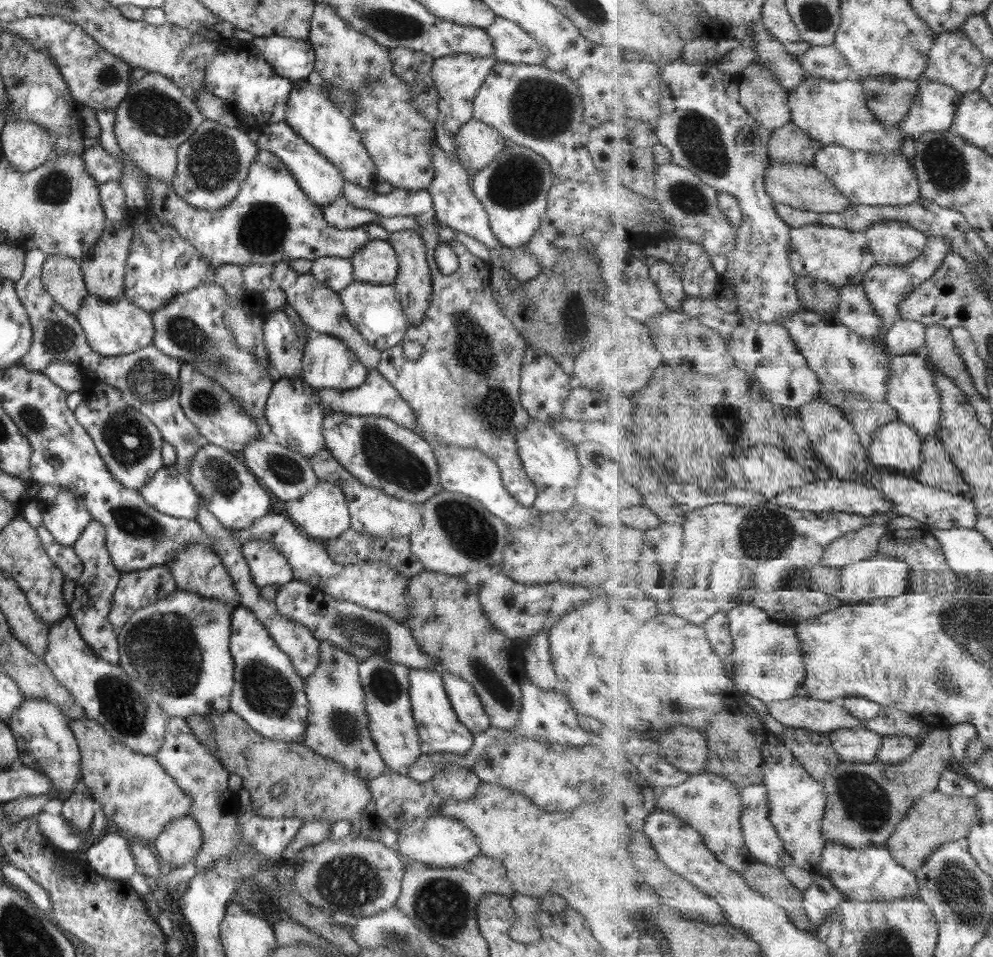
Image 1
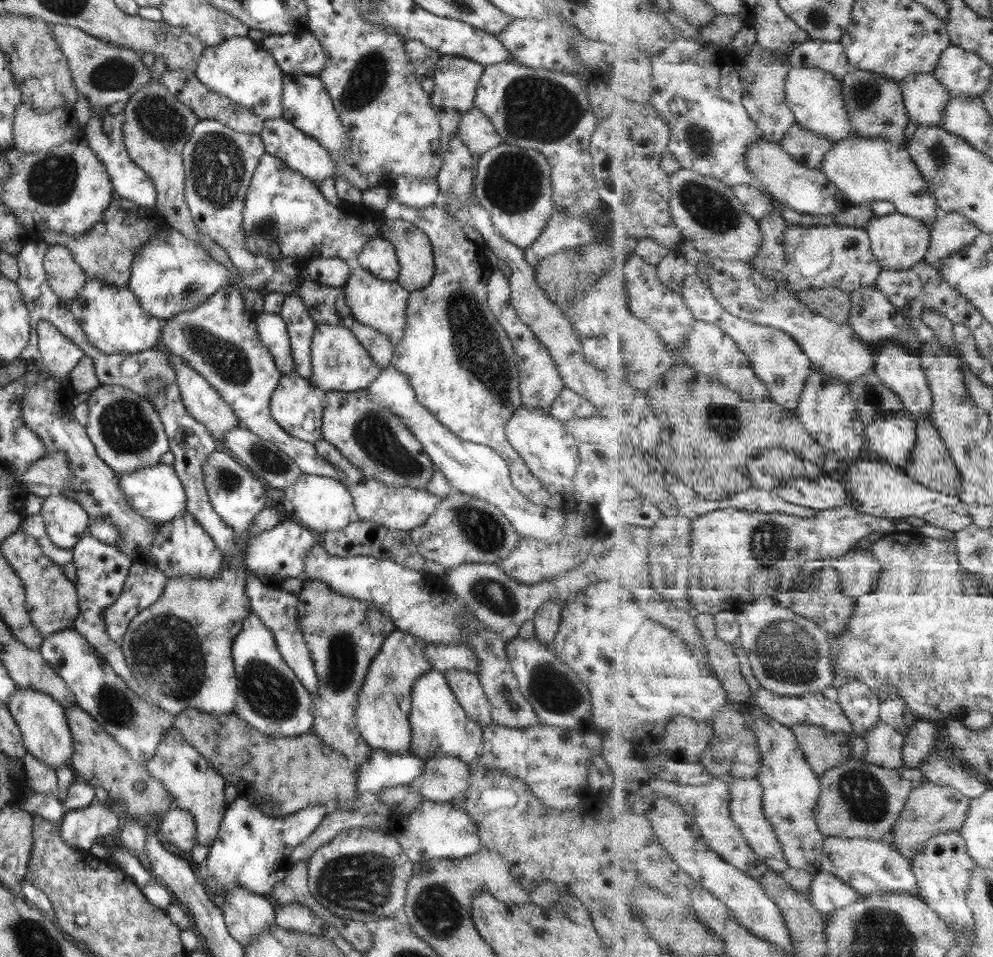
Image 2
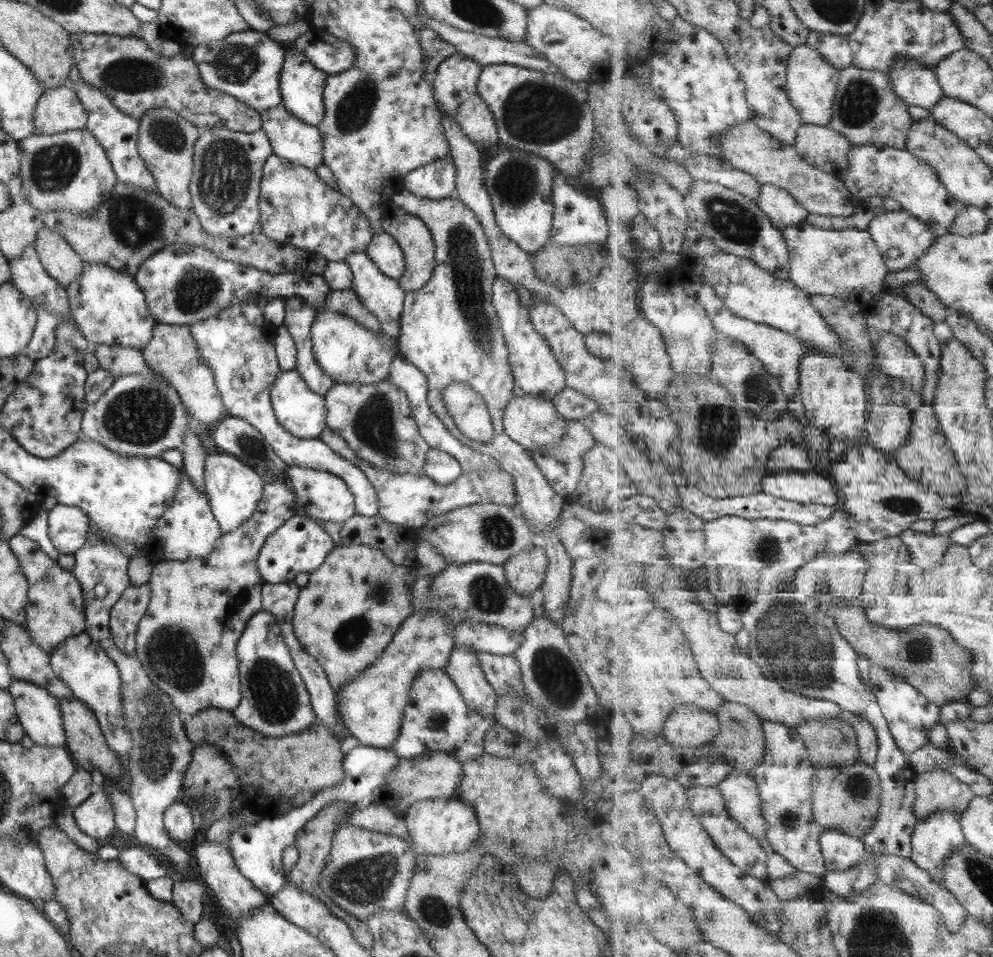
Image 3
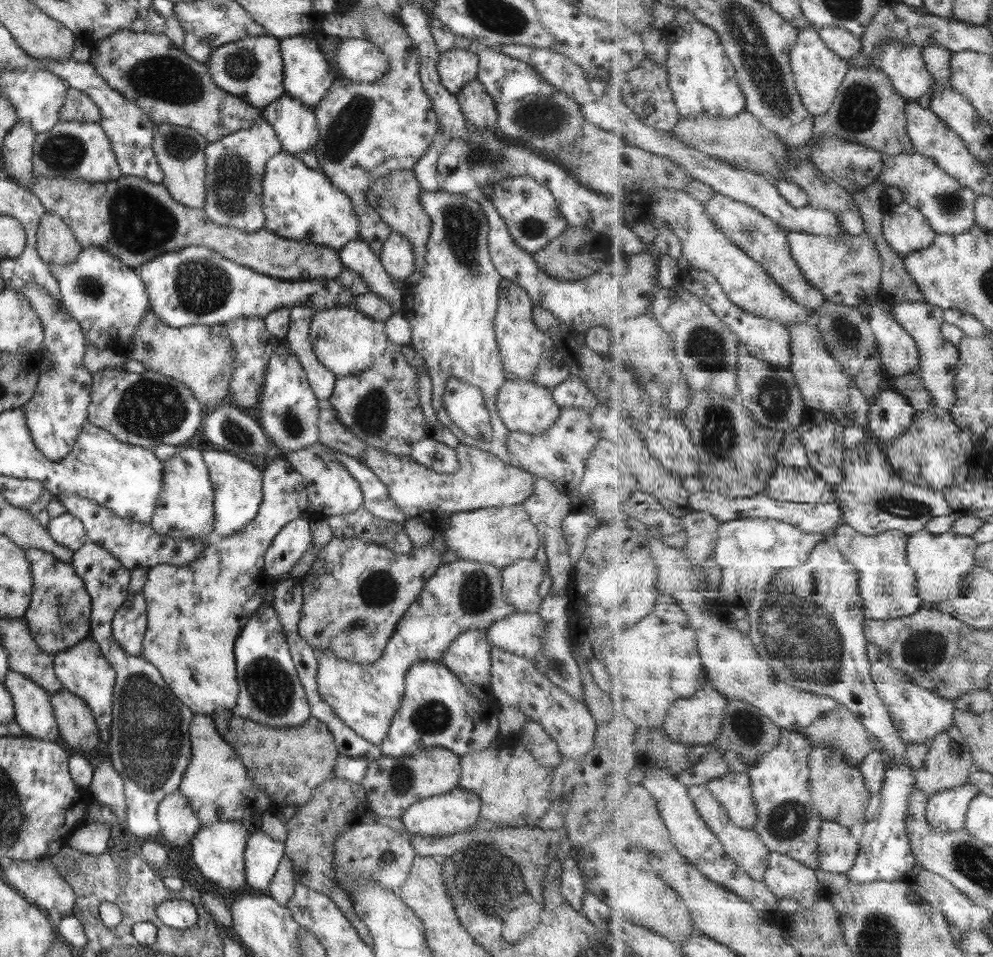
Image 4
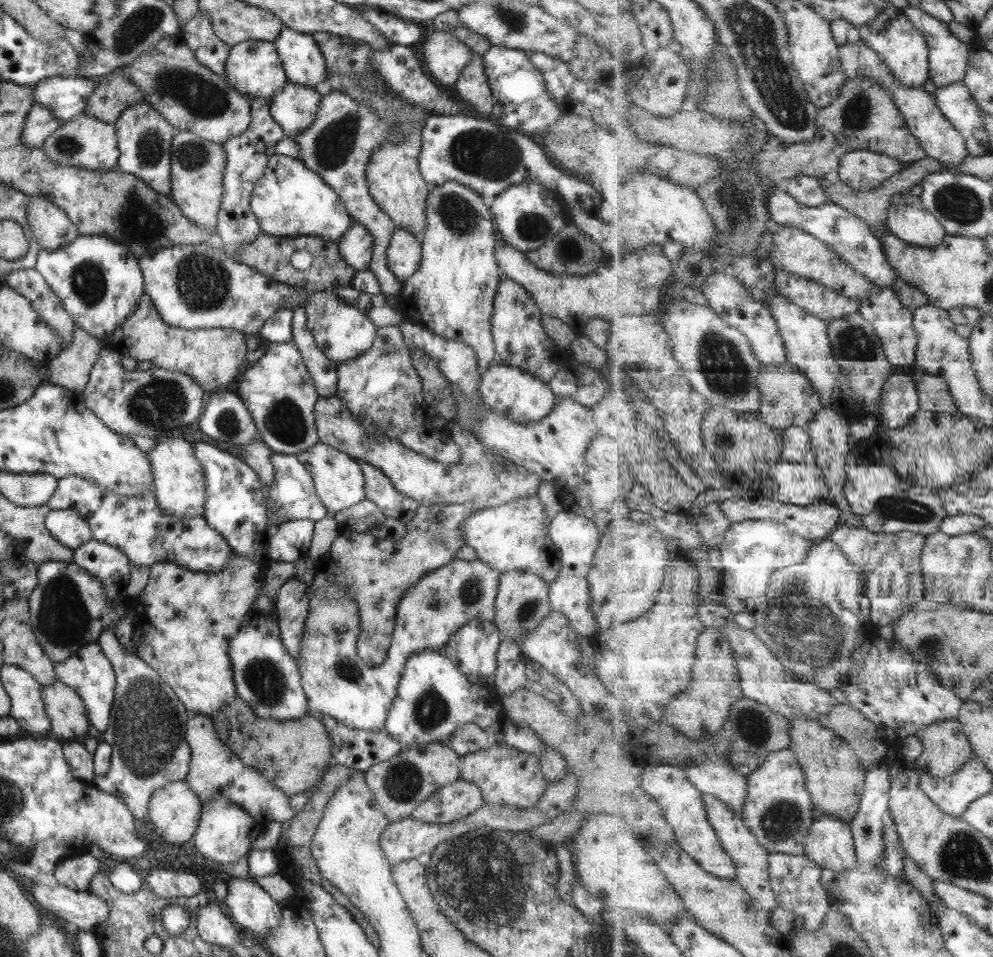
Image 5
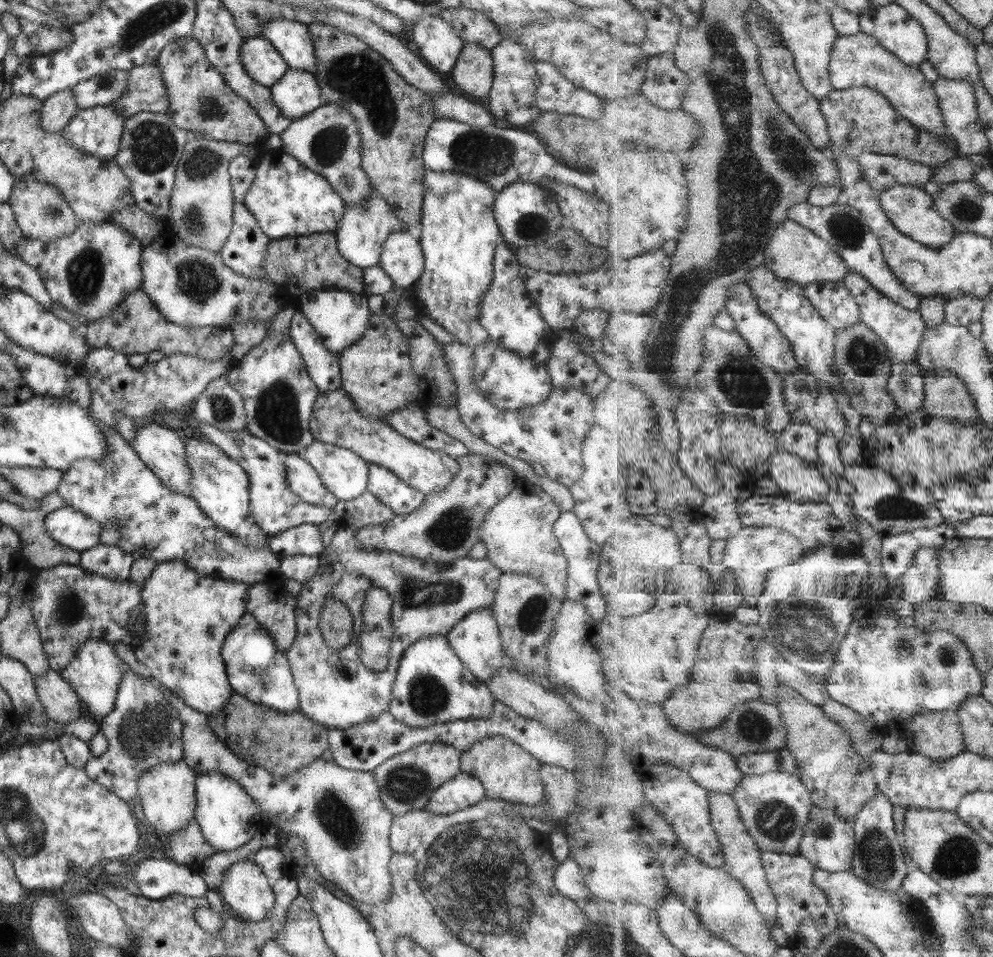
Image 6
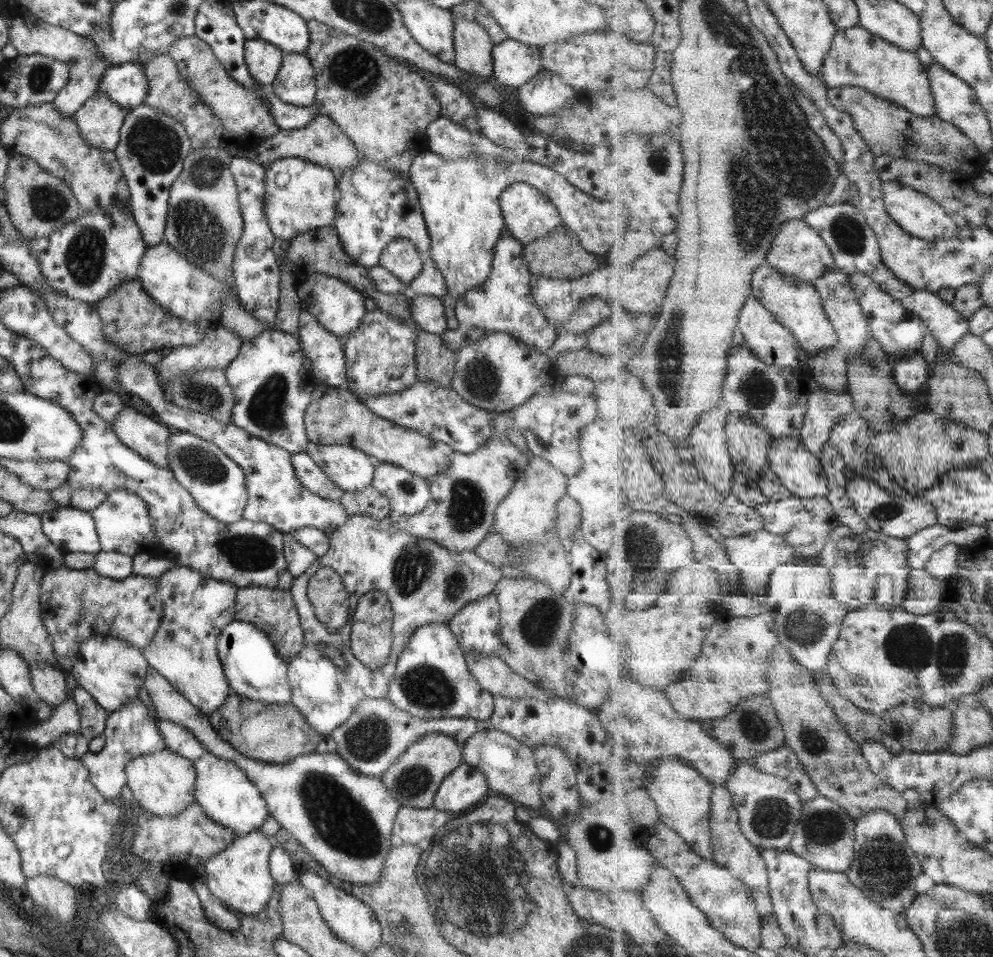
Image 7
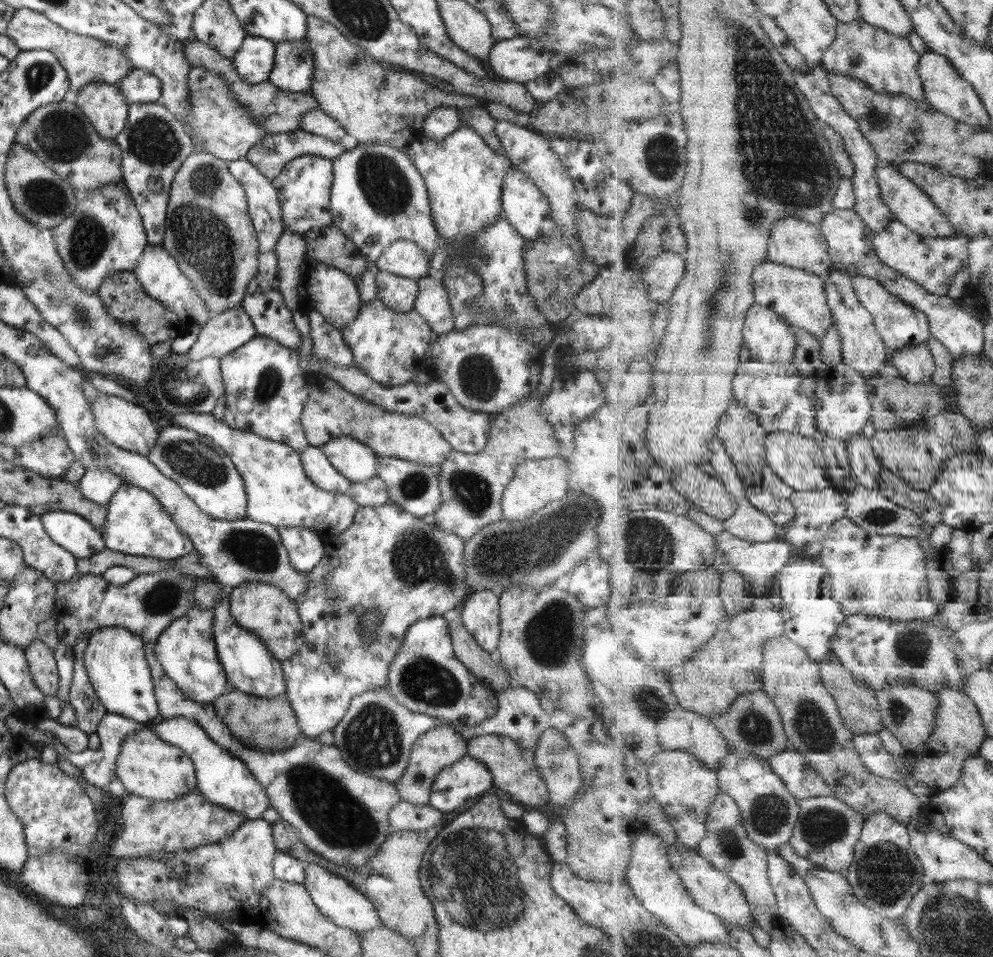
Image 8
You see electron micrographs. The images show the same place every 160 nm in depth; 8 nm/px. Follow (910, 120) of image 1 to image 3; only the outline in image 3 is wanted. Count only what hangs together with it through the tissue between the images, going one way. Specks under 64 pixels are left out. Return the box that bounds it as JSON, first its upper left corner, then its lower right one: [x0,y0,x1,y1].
[889,59,945,112]

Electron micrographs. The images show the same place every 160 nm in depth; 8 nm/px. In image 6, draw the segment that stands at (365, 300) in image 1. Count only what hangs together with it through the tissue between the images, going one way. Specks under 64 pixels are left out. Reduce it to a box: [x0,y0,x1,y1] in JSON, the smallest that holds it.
[334,184,403,268]

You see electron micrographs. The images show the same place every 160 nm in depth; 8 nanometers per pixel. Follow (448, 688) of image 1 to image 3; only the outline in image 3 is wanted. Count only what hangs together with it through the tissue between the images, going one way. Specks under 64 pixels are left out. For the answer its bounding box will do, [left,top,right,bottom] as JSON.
[443,646,497,718]

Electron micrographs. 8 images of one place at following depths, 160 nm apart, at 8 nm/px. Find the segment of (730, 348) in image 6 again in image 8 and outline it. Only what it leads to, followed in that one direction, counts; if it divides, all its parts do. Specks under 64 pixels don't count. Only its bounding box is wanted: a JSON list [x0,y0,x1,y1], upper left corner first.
[733,360,818,438]

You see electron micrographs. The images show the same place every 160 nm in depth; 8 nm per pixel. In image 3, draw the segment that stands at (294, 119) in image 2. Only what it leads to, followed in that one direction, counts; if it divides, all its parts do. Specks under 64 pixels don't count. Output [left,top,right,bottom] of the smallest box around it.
[279,53,325,127]

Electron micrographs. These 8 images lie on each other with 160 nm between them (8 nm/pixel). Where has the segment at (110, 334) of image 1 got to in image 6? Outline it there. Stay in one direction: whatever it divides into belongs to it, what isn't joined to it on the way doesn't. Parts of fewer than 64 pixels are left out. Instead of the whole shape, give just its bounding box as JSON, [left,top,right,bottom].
[16,219,141,324]

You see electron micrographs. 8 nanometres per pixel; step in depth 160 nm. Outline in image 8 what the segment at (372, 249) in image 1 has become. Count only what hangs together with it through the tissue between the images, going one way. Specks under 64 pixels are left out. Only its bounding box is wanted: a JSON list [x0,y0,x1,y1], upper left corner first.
[374,239,429,281]

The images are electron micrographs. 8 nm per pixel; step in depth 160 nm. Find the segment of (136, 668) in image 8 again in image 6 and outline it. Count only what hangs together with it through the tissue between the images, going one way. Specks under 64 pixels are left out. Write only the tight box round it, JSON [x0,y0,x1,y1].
[60,640,129,723]

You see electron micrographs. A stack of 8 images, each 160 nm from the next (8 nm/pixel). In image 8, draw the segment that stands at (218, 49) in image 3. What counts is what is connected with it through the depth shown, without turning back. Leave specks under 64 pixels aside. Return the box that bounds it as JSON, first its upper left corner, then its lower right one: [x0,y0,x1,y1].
[231,35,275,83]

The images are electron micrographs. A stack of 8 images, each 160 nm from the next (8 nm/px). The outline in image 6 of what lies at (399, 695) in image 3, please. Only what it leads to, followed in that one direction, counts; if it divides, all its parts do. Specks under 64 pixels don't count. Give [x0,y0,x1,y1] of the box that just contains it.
[284,527,501,730]

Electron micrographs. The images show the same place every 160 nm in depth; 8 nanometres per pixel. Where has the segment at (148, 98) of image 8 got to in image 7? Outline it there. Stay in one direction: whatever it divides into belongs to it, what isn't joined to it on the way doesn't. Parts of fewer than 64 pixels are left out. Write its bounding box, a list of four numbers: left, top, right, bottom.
[95,63,149,109]

